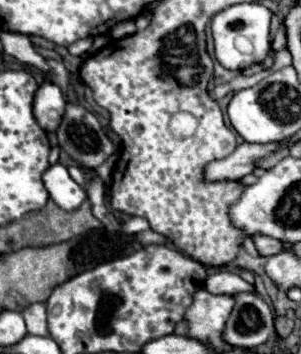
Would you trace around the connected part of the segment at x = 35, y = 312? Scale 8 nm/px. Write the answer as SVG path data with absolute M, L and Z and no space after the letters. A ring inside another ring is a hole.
M33 304L33 306L27 306L21 314L23 314L23 318L25 318L25 324L27 324L29 334L33 334L33 336L49 336L45 304Z

